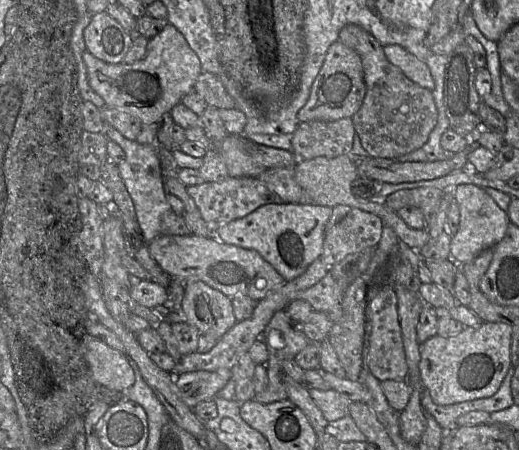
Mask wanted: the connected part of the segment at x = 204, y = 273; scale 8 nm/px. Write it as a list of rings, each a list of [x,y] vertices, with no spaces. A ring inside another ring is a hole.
[[[159,235],[148,243],[148,251],[171,278],[170,300],[166,299],[164,303],[169,312],[181,310],[184,285],[189,281],[202,281],[228,298],[246,295],[256,301],[281,288],[286,282],[256,251],[222,243],[213,235]]]

